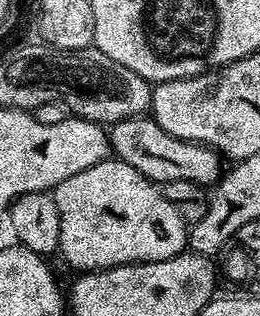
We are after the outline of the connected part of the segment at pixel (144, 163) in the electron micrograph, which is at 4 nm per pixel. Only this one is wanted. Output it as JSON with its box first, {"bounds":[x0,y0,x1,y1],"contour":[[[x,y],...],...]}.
{"bounds":[108,115,220,186],"contour":[[[149,115],[129,116],[126,120],[117,121],[109,129],[108,135],[110,147],[117,159],[128,162],[136,170],[140,170],[144,178],[159,185],[165,186],[171,180],[188,179],[201,186],[213,186],[220,179],[220,156],[215,149],[168,134],[168,130],[161,128]]]}

